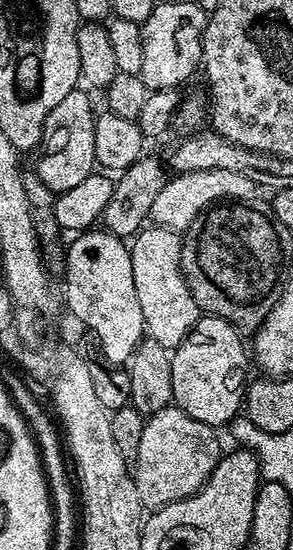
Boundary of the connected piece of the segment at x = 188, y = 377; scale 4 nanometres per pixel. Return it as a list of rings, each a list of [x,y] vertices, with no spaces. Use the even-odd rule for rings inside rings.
[[[201,314],[187,338],[183,338],[179,347],[172,349],[173,404],[191,414],[195,422],[220,429],[221,424],[227,423],[229,419],[232,421],[242,411],[247,387],[245,371],[249,364],[251,368],[251,360],[247,355],[246,341],[244,344],[241,340],[244,340],[242,333],[231,322],[218,316]]]

